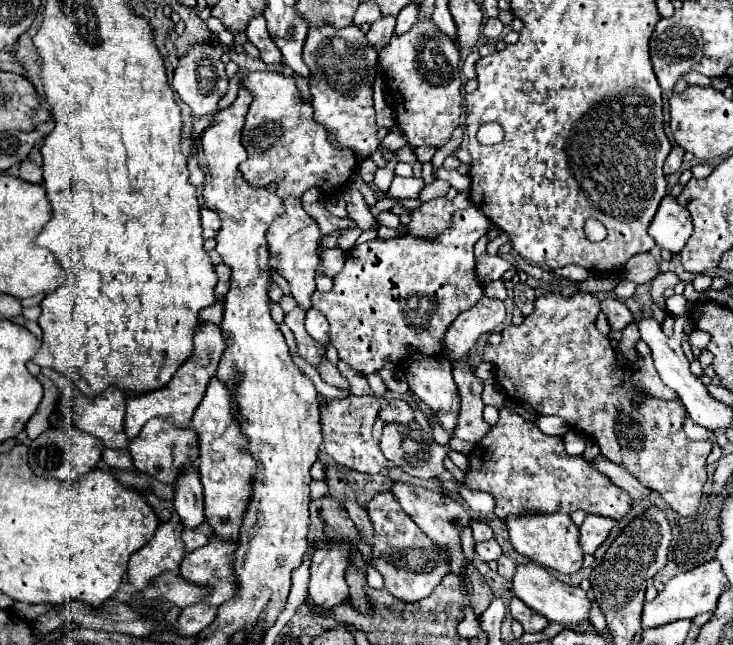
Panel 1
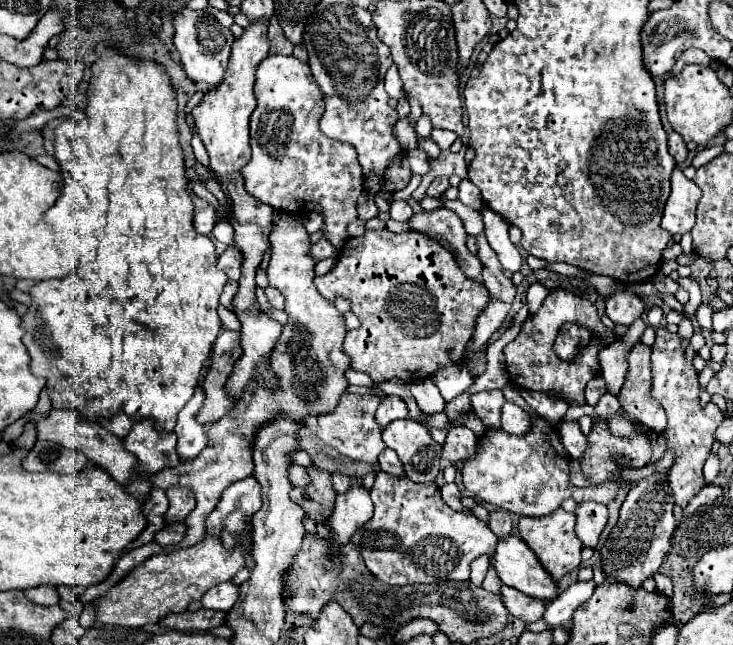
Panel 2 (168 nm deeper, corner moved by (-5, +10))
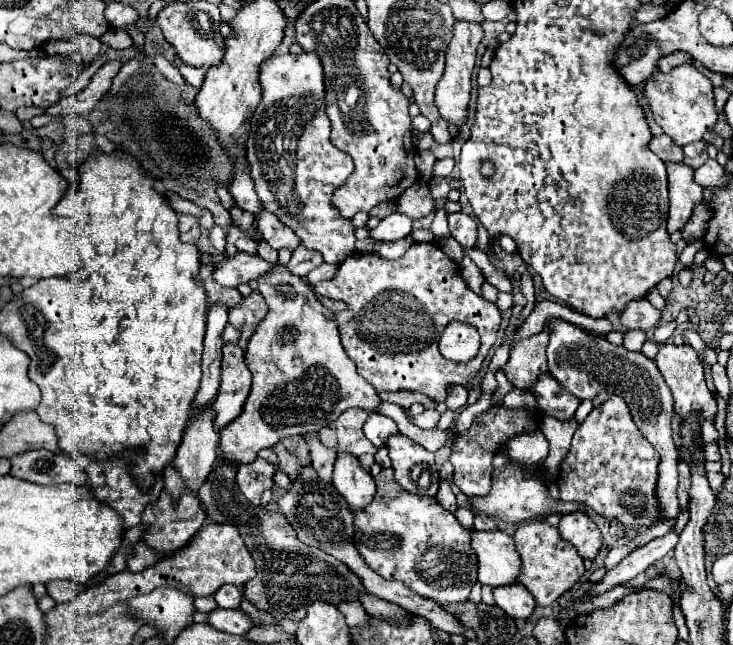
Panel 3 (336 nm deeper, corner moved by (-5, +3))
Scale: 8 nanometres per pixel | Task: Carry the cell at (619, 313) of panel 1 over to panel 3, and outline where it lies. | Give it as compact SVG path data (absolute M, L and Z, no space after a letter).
M639 299L639 301L631 301L625 311L621 313L621 323L627 329L641 329L641 331L649 331L651 327L655 327L661 319L661 311L655 309L647 299Z

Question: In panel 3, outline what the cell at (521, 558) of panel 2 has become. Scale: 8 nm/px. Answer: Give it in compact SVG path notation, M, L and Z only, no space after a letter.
M471 529L471 549L479 561L481 585L509 585L519 581L519 553L513 537L503 531L477 531Z

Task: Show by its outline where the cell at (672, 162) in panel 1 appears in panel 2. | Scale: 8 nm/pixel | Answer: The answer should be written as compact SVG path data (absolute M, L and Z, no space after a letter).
M671 132L671 134L669 134L669 154L675 158L677 164L681 164L683 160L687 160L689 150L687 150L683 138L681 138L677 132Z

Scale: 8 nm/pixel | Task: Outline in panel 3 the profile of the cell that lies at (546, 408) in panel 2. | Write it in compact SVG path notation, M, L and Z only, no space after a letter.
M547 319L549 331L549 345L547 345L547 359L549 359L549 373L575 397L579 399L593 399L597 393L607 391L611 395L623 397L627 403L631 417L637 429L647 437L647 441L659 451L659 483L657 483L657 501L661 505L663 517L675 517L679 513L677 501L677 463L679 463L679 449L671 437L671 421L675 415L673 397L663 381L653 359L645 357L643 353L633 353L629 349L611 345L605 337L587 333L585 329L567 323L563 319Z

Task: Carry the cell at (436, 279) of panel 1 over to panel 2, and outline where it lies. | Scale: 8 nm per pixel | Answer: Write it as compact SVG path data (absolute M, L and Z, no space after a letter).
M381 228L367 230L357 238L349 238L339 252L337 266L329 274L317 276L315 286L319 294L331 304L337 298L345 298L351 302L351 312L355 312L361 326L347 332L343 350L347 350L347 356L351 358L351 368L369 374L377 384L389 378L413 382L413 376L427 378L439 366L461 362L465 344L473 334L475 318L487 306L485 286L469 280L459 270L455 256L447 248L413 230L393 234Z

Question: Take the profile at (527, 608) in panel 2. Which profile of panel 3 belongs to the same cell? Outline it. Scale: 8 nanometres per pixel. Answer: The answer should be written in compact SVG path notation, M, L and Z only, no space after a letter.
M521 583L501 585L499 589L493 589L493 597L495 603L513 619L529 619L535 609L531 593Z

